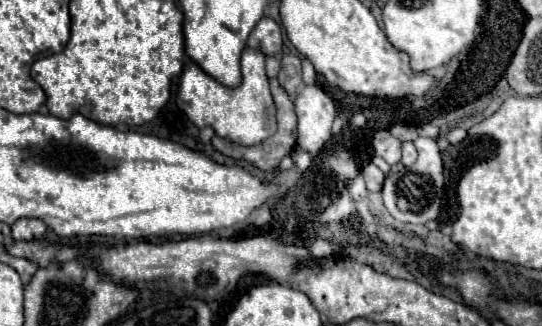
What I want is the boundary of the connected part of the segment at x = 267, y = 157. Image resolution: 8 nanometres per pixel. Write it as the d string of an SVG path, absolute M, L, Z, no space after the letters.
M271 78L271 94L275 100L275 108L277 108L277 132L263 140L259 146L239 146L233 144L225 138L213 136L211 144L225 156L237 158L237 160L245 160L255 164L261 170L275 170L281 162L283 156L291 154L295 142L297 142L297 116L293 112L293 102L287 96L287 92L279 86L277 78Z

